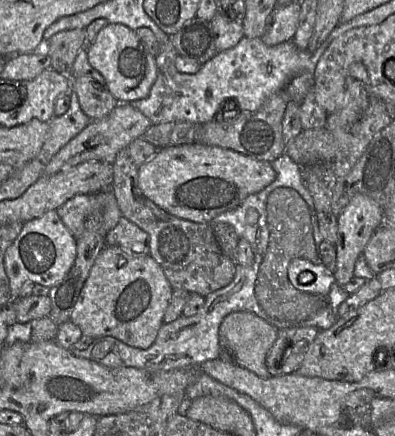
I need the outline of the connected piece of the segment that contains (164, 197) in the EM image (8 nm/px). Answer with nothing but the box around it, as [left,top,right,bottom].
[138,143,276,223]

